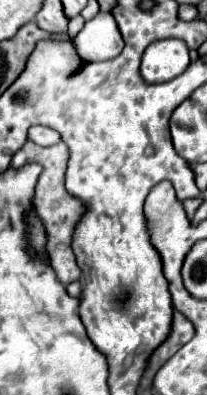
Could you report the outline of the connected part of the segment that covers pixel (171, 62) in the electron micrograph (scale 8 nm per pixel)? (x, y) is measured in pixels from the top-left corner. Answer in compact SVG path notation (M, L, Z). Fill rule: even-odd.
M156 40L144 50L140 74L146 82L166 82L182 74L188 64L188 46L182 40Z

